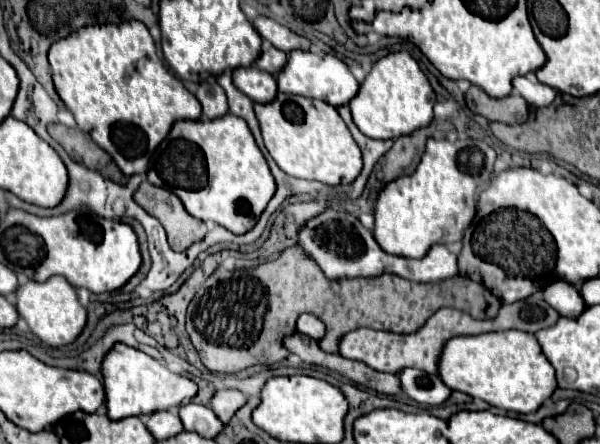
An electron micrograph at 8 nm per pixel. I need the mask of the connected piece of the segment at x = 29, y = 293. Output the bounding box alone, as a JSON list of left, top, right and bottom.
[17,275,87,347]

